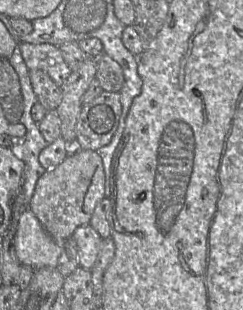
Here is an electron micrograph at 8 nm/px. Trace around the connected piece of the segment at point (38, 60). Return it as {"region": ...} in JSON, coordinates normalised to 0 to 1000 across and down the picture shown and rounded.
{"region":[[[86,135],[78,155],[119,226],[189,232],[243,281],[272,265],[292,226],[235,148],[202,139],[128,142]]]}

